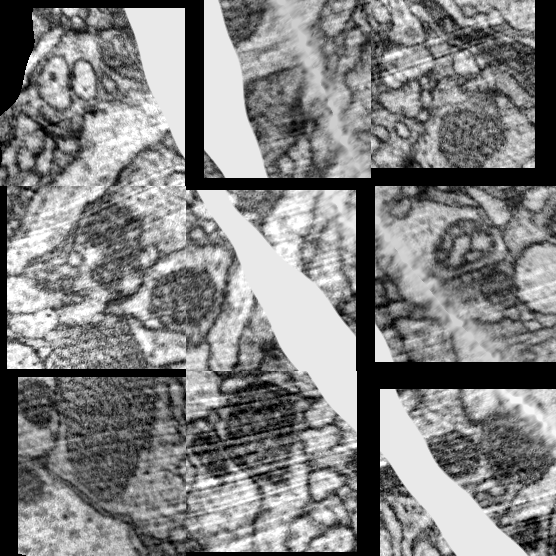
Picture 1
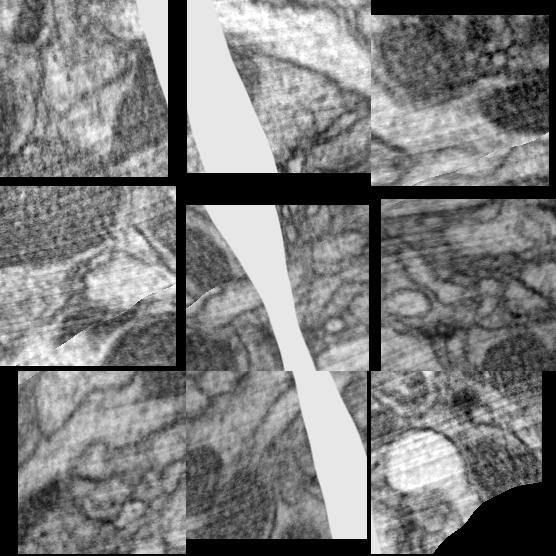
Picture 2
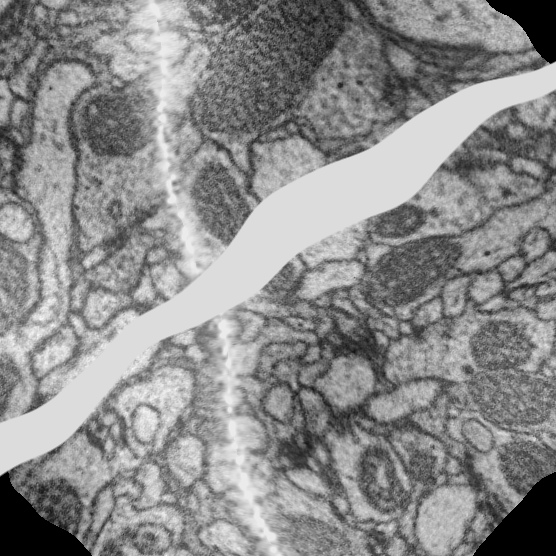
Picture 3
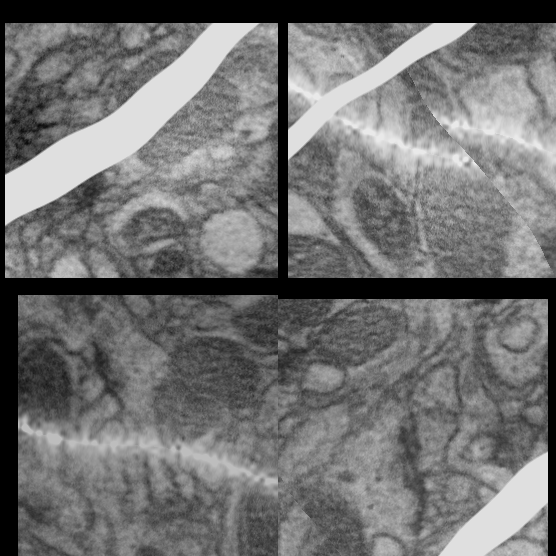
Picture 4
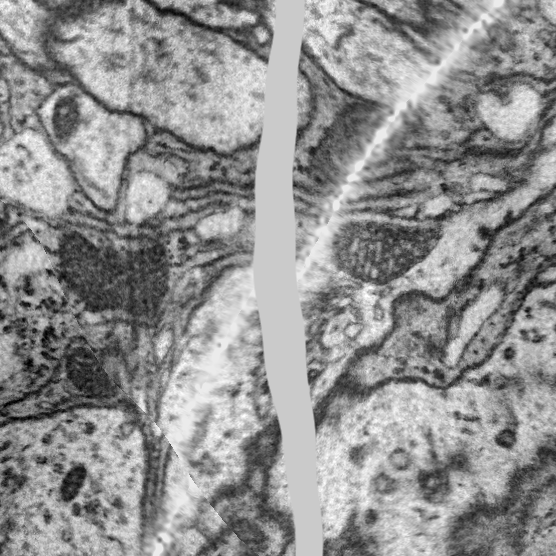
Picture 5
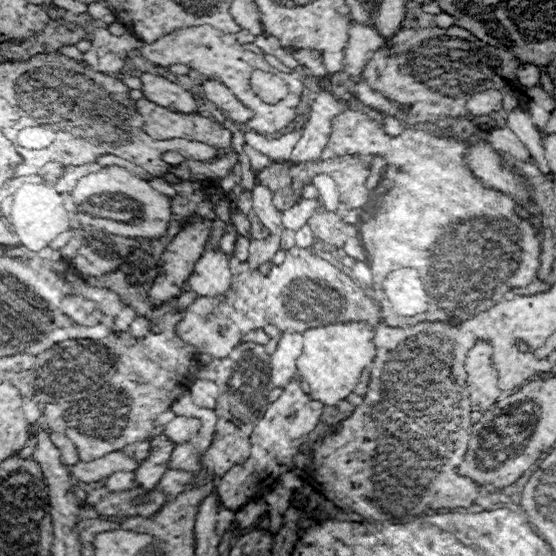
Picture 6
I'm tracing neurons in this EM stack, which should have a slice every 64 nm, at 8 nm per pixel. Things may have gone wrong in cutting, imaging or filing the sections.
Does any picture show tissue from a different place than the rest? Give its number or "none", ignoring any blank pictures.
5

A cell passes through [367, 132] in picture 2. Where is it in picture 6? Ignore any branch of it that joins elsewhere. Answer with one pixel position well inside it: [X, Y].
[349, 172]

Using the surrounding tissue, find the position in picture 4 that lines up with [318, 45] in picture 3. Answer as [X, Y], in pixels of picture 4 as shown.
[492, 265]

